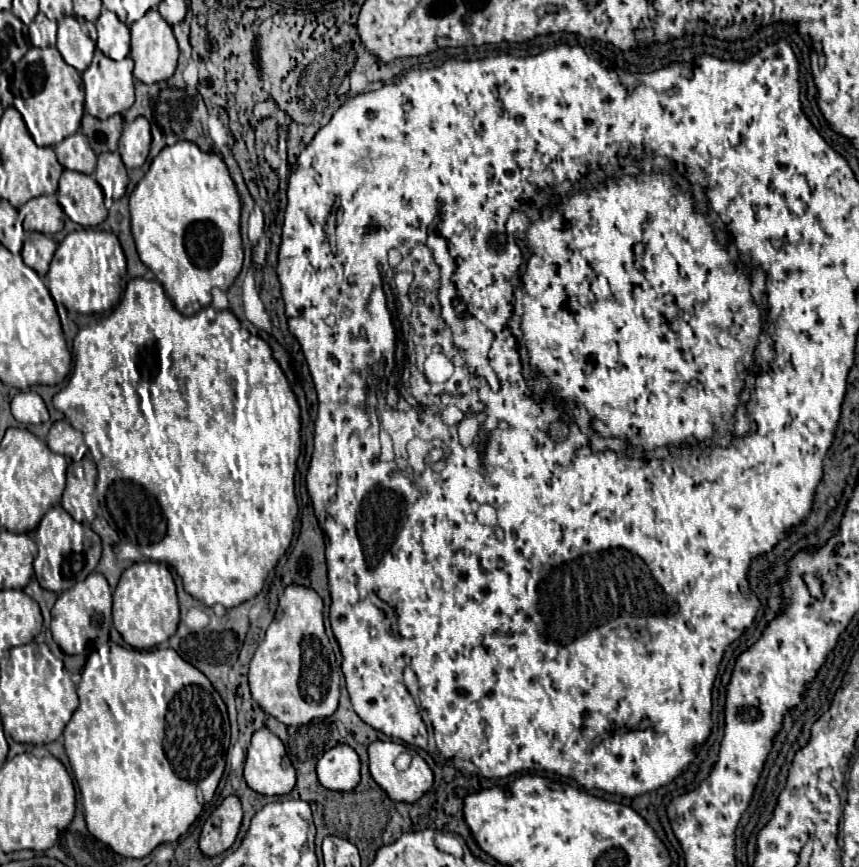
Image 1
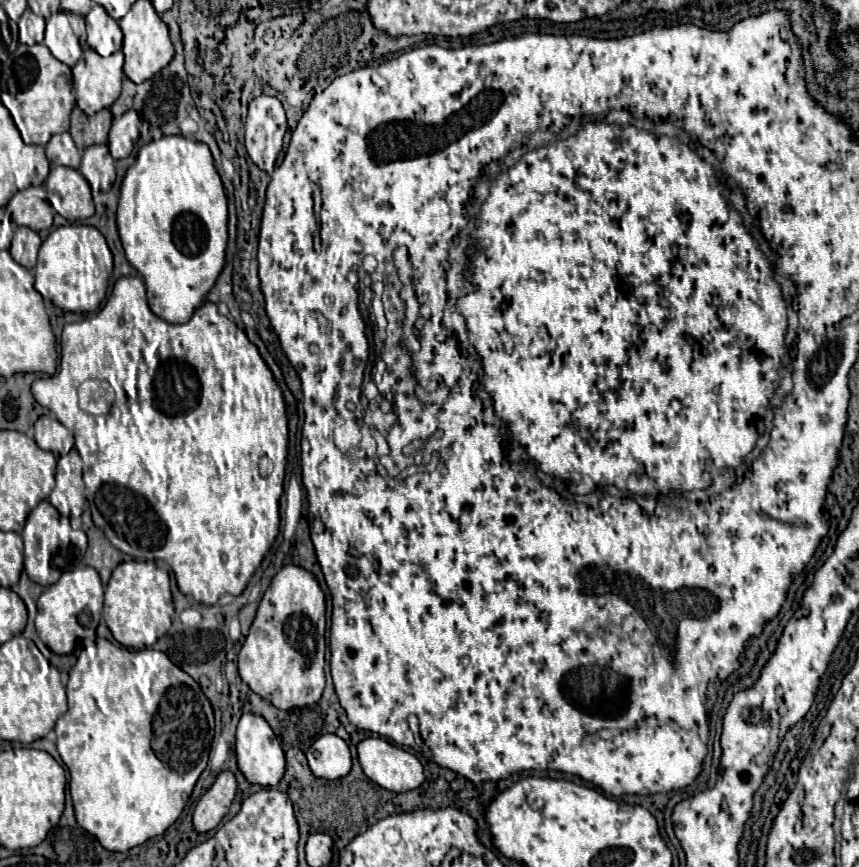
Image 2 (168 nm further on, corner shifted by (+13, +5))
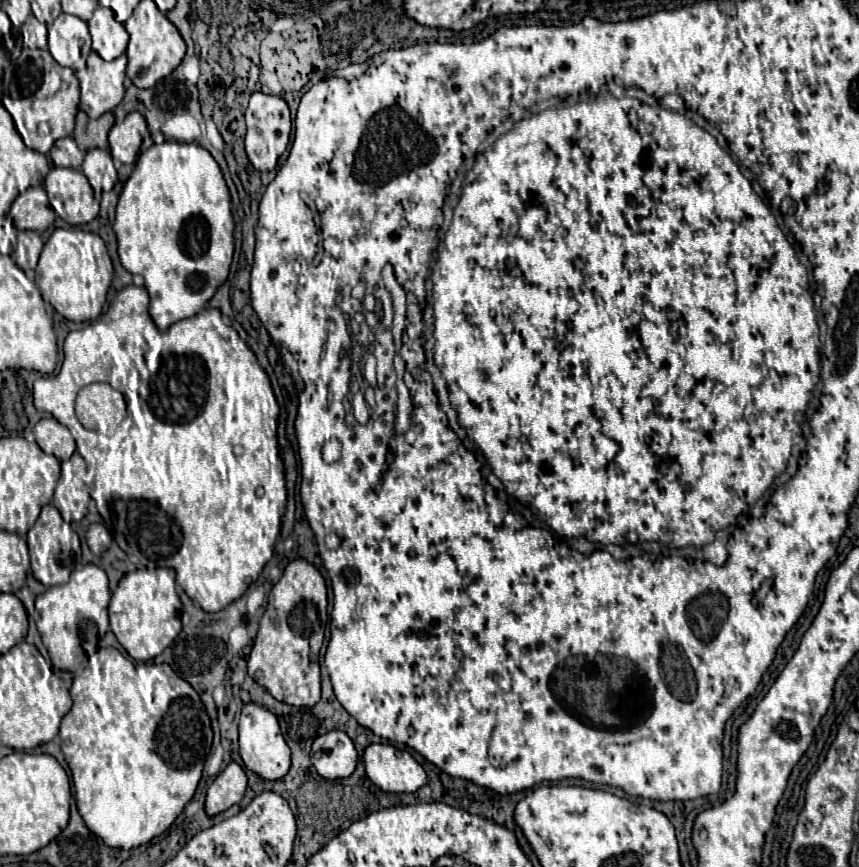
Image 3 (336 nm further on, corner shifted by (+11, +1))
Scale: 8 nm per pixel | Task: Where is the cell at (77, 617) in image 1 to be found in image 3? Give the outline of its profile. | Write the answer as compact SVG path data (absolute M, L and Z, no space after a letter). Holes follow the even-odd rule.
M92 563L72 571L68 583L48 587L44 593L40 593L36 597L36 611L40 613L40 619L36 625L54 669L70 671L70 667L74 667L74 659L78 659L78 655L82 655L82 651L84 651L82 647L86 647L88 655L98 649L98 641L106 635L106 631L109 631L109 603L110 588L106 571ZM86 619L90 619L98 625L99 635L94 635L94 631L86 631L86 639L82 639L82 645L80 645L78 625Z

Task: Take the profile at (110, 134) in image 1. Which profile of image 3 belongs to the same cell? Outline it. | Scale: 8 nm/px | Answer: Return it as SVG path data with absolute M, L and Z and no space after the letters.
M84 111L78 113L76 117L76 129L74 129L74 139L82 151L102 147L108 149L108 131L114 125L114 115L104 113L98 119L90 119Z

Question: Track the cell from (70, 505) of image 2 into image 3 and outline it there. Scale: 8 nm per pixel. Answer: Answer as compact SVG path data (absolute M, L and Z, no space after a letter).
M72 461L61 463L61 475L54 489L54 507L68 523L80 521L88 511L88 489L84 481L74 473Z

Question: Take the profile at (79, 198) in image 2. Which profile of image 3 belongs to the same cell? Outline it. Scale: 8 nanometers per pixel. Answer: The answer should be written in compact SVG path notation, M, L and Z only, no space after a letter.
M52 167L44 181L52 209L70 225L90 223L98 215L98 205L94 201L94 191L76 169Z

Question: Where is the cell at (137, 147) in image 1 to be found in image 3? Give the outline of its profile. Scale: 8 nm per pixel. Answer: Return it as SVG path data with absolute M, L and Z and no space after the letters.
M137 111L129 113L121 123L114 124L110 131L110 153L116 161L136 161L143 141L140 131L148 131L148 127L144 116Z

